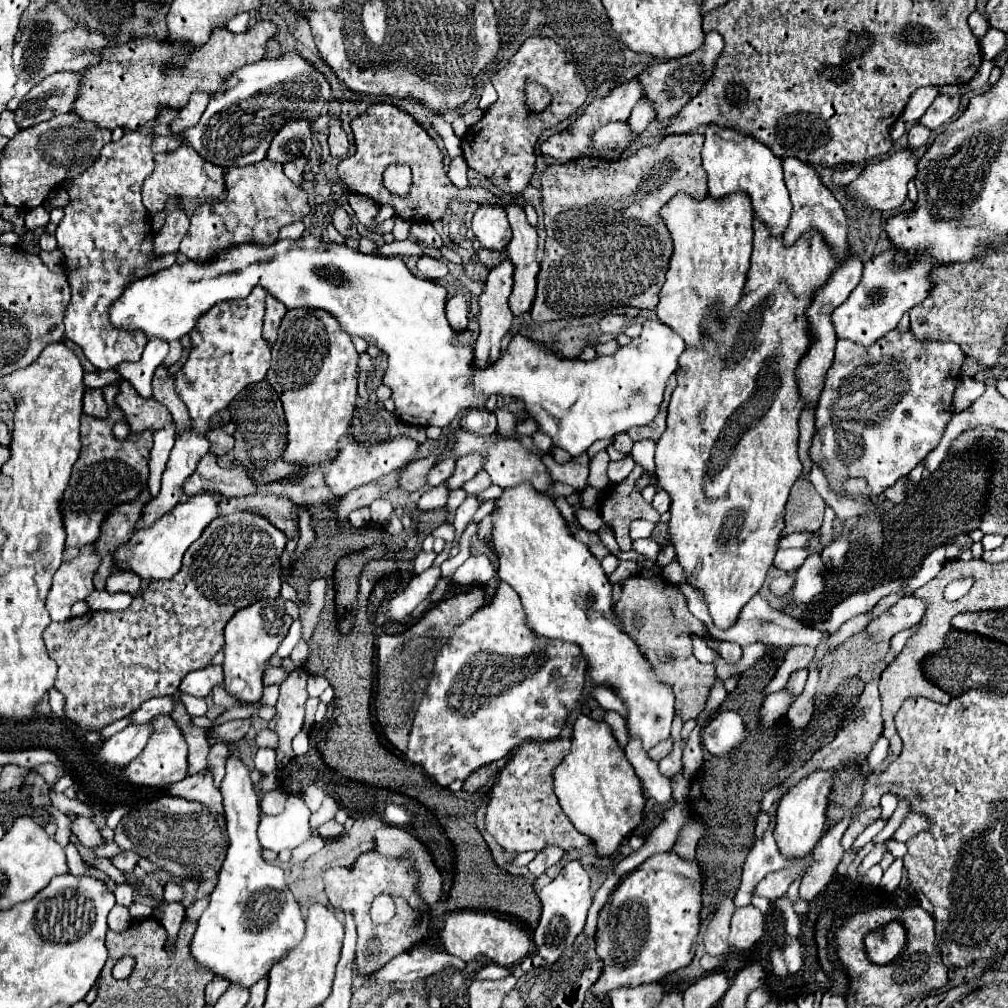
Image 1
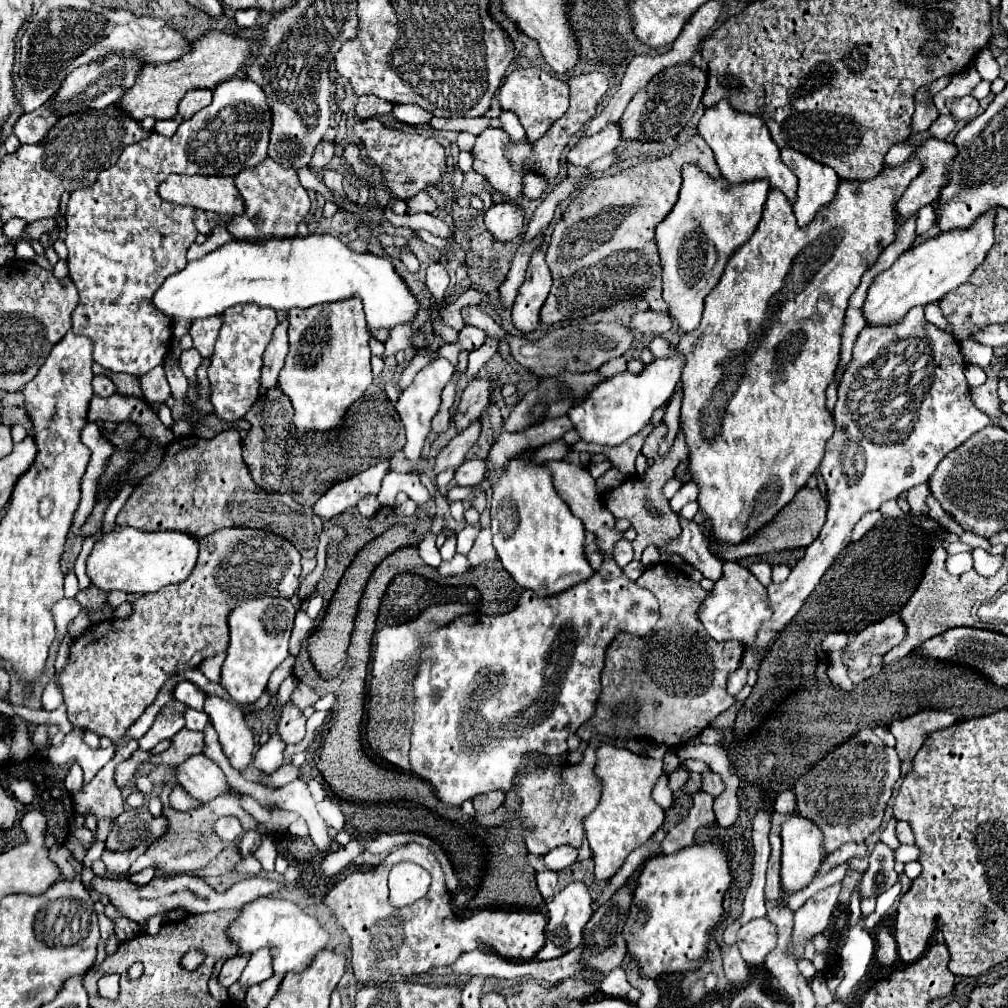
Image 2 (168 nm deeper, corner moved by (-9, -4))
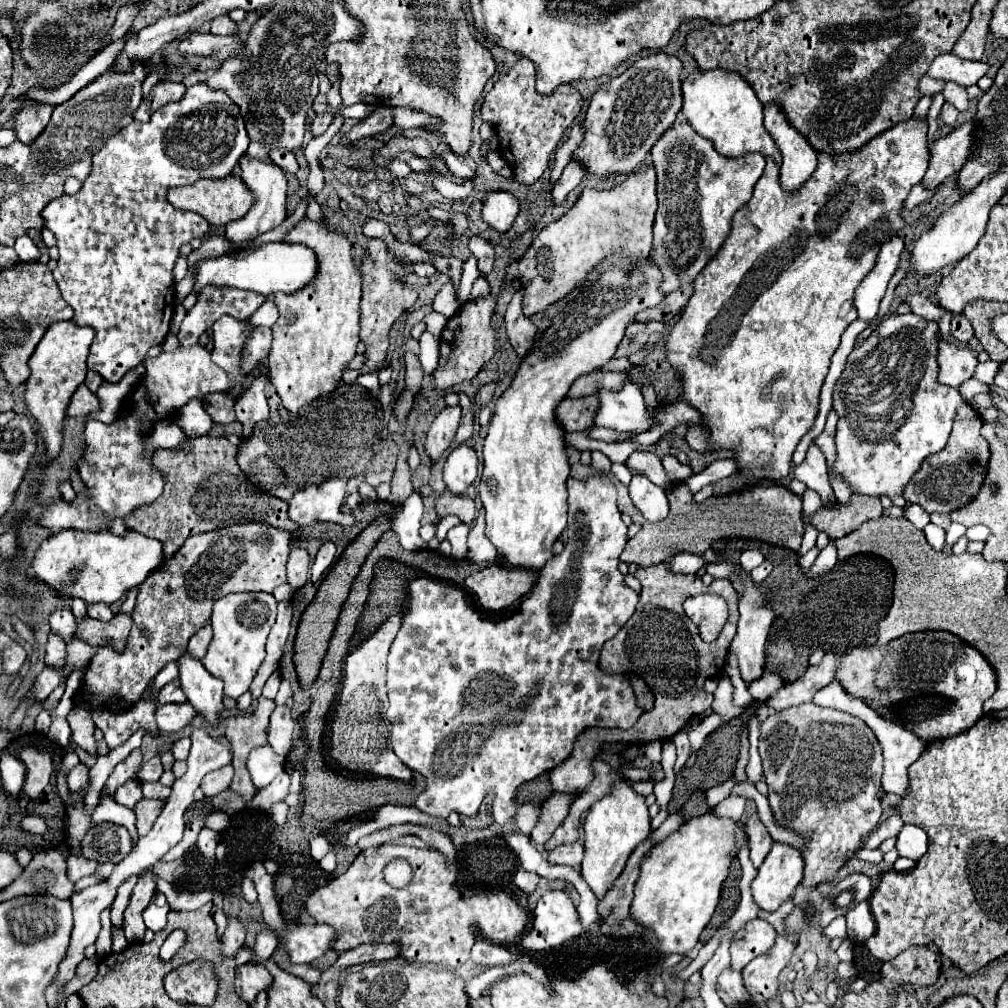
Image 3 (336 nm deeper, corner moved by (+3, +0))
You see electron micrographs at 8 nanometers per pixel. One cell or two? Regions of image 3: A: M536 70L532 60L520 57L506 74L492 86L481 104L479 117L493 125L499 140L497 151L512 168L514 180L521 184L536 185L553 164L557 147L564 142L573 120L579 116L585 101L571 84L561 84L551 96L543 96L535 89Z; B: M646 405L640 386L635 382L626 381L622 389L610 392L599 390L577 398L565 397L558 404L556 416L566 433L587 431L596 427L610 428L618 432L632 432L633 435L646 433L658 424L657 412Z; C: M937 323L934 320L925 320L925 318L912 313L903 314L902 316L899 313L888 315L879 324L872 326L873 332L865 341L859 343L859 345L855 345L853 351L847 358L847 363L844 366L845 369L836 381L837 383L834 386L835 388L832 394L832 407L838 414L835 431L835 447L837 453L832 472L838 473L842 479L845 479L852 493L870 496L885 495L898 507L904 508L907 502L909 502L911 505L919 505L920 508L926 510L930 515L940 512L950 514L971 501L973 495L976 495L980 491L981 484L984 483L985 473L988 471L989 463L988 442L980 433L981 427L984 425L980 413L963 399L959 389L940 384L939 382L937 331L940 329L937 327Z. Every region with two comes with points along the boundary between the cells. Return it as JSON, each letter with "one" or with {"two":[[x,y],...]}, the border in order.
{"A":"one","B":{"two":[[597,392],[597,411],[593,415],[593,423],[595,425]]},"C":{"two":[[967,402],[956,410],[945,445],[930,454],[904,486],[900,494],[906,502]]}}

